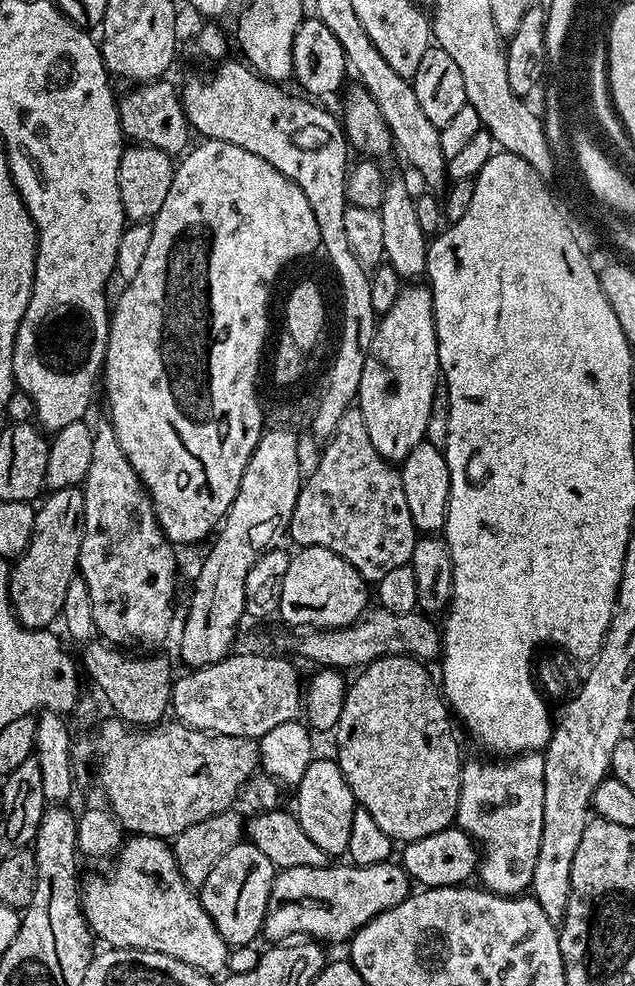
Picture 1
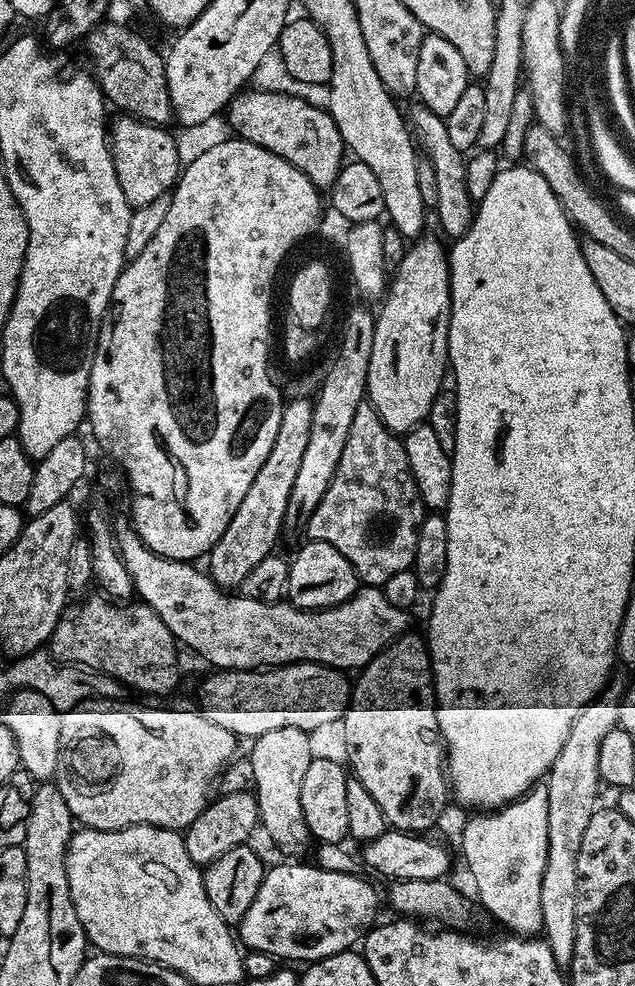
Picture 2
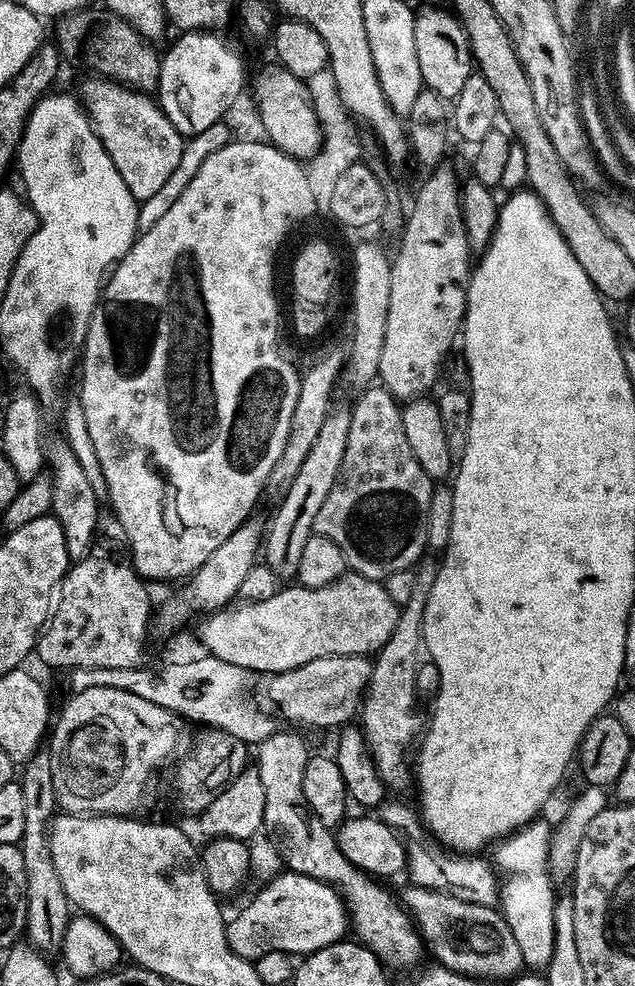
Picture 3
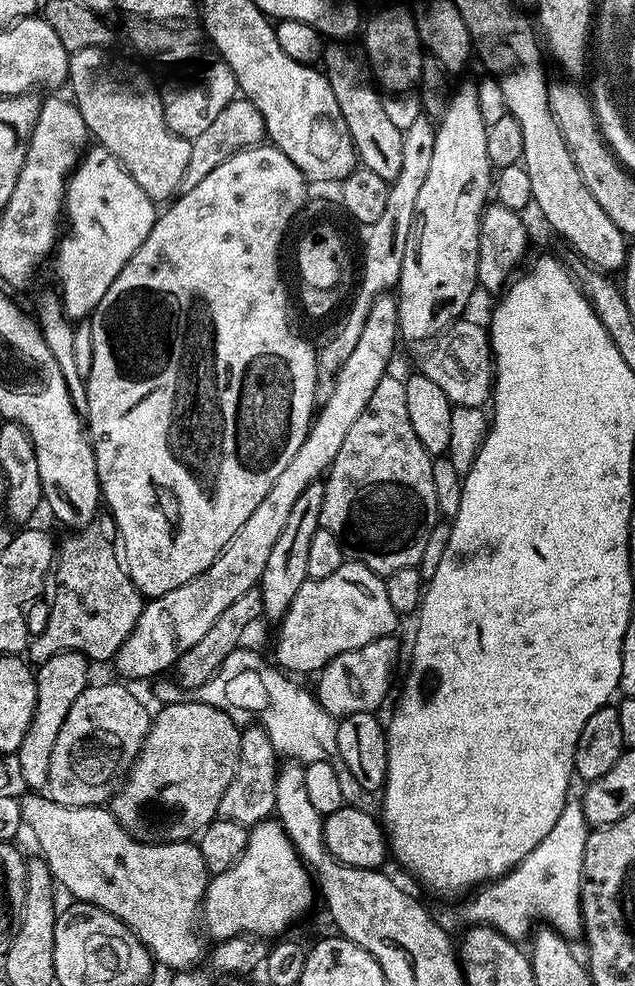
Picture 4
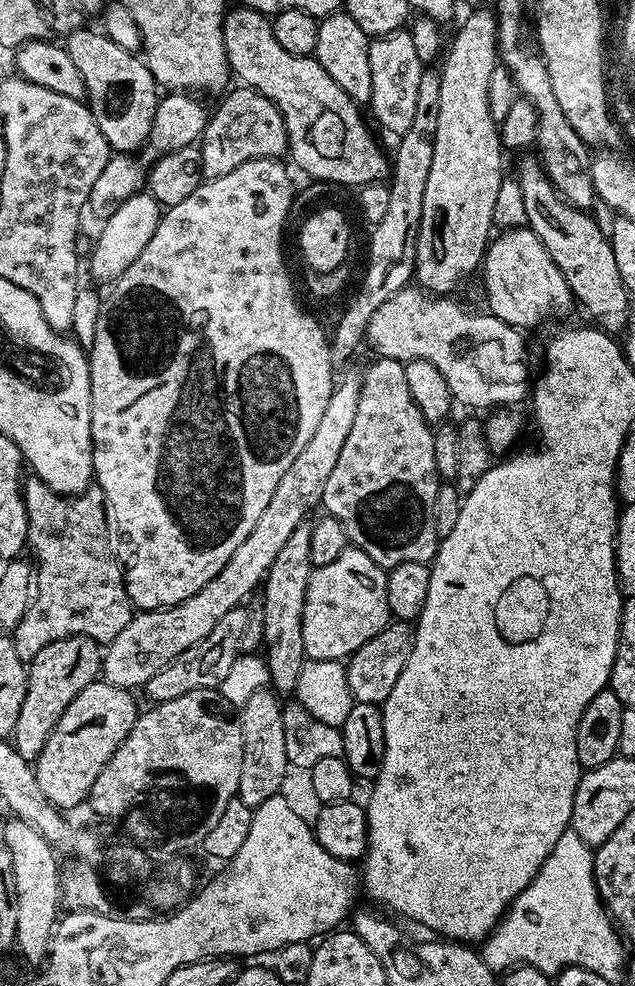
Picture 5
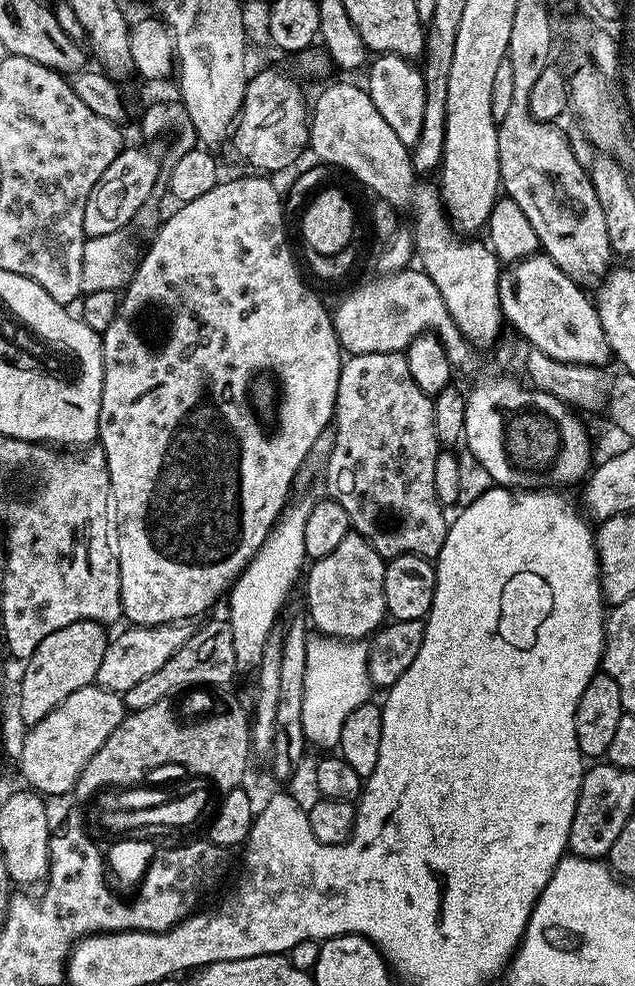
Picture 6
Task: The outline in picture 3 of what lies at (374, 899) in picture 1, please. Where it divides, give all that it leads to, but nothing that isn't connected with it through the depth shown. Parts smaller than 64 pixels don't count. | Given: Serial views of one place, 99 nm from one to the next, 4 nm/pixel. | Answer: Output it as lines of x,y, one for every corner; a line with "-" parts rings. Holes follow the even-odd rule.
285,871
283,875
274,877
233,920
231,917
227,921
228,945
234,954
253,962
271,952
287,952
293,958
303,958
345,939
350,921
340,893
331,884
323,884
297,872

